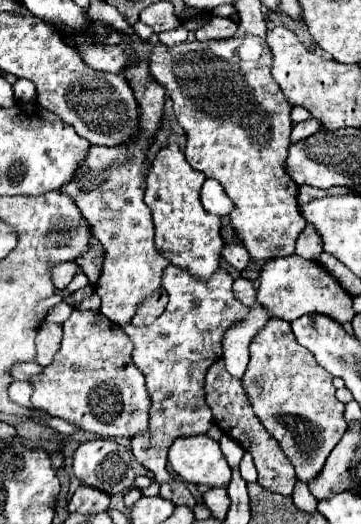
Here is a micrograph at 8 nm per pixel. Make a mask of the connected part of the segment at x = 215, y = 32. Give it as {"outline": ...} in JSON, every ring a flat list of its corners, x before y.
{"outline":[[211,16,211,20,195,32,195,38,201,40,201,42,207,42,207,40,233,38,235,34,237,34,237,24,235,24,231,18]]}

